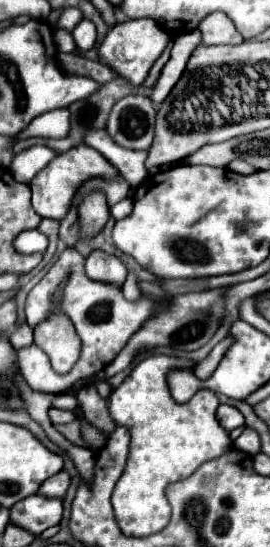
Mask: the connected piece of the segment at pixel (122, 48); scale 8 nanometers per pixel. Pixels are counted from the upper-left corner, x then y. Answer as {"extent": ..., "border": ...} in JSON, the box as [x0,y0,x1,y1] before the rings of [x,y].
{"extent":[99,17,169,85],"border":[[[149,17],[129,19],[125,23],[117,23],[115,27],[111,27],[111,31],[107,33],[107,37],[99,47],[99,61],[109,65],[117,75],[121,77],[127,75],[123,79],[127,79],[131,85],[139,85],[147,77],[151,65],[159,59],[167,43],[169,43],[169,33],[163,31],[163,27],[159,27],[159,23],[155,23],[153,19]]]}

